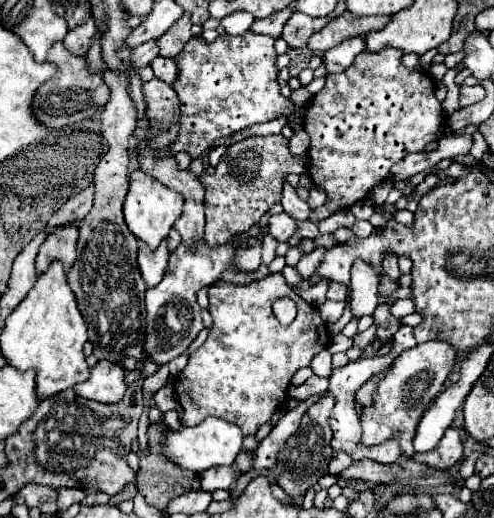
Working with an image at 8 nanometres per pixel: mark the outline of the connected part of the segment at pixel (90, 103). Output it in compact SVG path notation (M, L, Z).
M55 43L49 49L45 61L55 63L57 73L49 81L45 81L33 95L31 109L33 109L33 115L39 121L39 125L43 125L47 129L59 129L59 127L83 121L83 119L91 117L93 113L101 113L103 105L107 103L109 89L101 75L93 75L89 71L85 57L75 57L73 53L69 53L65 49L63 43Z

